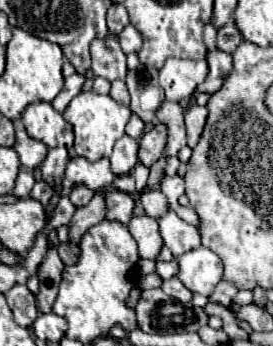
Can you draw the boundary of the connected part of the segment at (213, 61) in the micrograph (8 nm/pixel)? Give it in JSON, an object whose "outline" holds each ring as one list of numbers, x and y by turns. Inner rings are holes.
{"outline":[[210,50,206,56,206,62,210,66,210,72,208,72,206,80,198,86,198,92,214,94,216,90,220,90,226,76,232,72,232,56,222,50]]}

